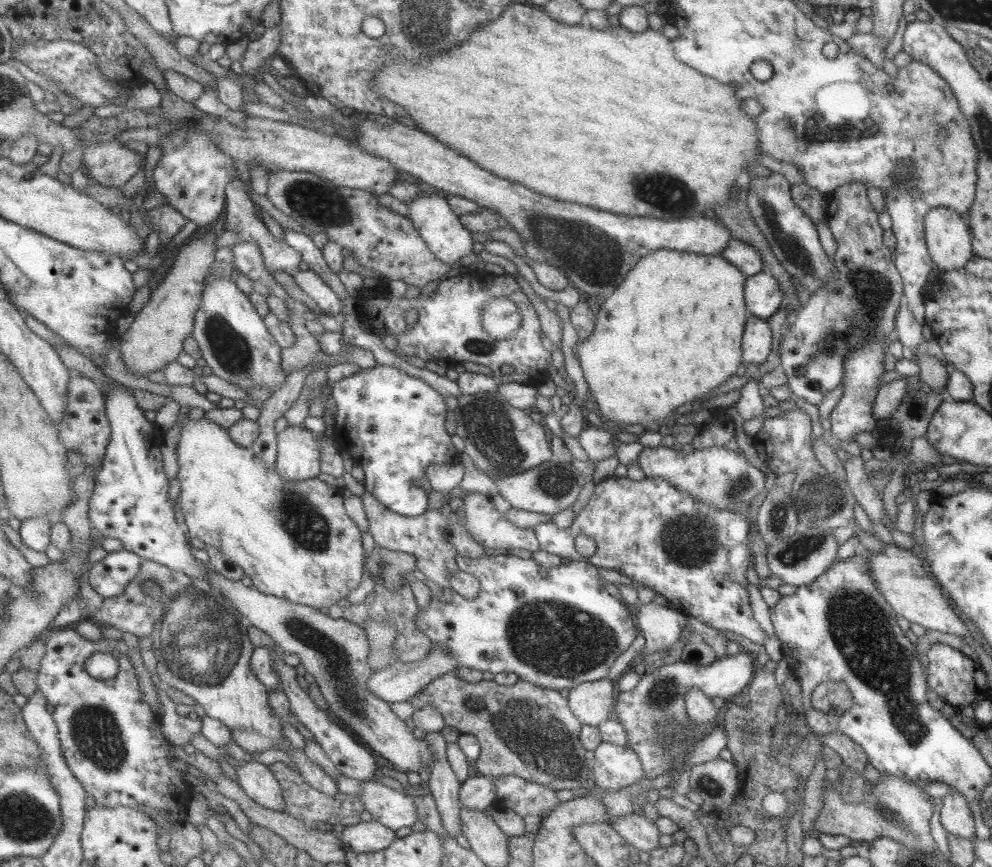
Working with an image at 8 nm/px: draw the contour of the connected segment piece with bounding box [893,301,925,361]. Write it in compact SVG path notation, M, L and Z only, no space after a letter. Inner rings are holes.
M904 301L901 302L895 316L894 339L902 344L902 353L907 360L916 358L916 350L924 343L921 335L922 324L918 324L913 318L913 313Z

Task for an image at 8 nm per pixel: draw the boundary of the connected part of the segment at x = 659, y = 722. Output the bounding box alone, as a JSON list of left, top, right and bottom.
[612,652,755,779]

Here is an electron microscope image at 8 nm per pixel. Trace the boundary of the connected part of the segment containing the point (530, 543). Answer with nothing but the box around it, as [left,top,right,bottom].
[455,492,540,553]

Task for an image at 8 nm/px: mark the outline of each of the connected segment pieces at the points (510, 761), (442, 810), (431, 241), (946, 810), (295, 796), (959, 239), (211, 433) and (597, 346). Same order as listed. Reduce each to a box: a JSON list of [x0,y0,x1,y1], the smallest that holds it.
[[407,668,590,790],[424,731,462,839],[407,193,471,265],[940,789,974,839],[270,762,364,828],[924,207,974,271],[177,416,365,612],[574,249,749,430]]

